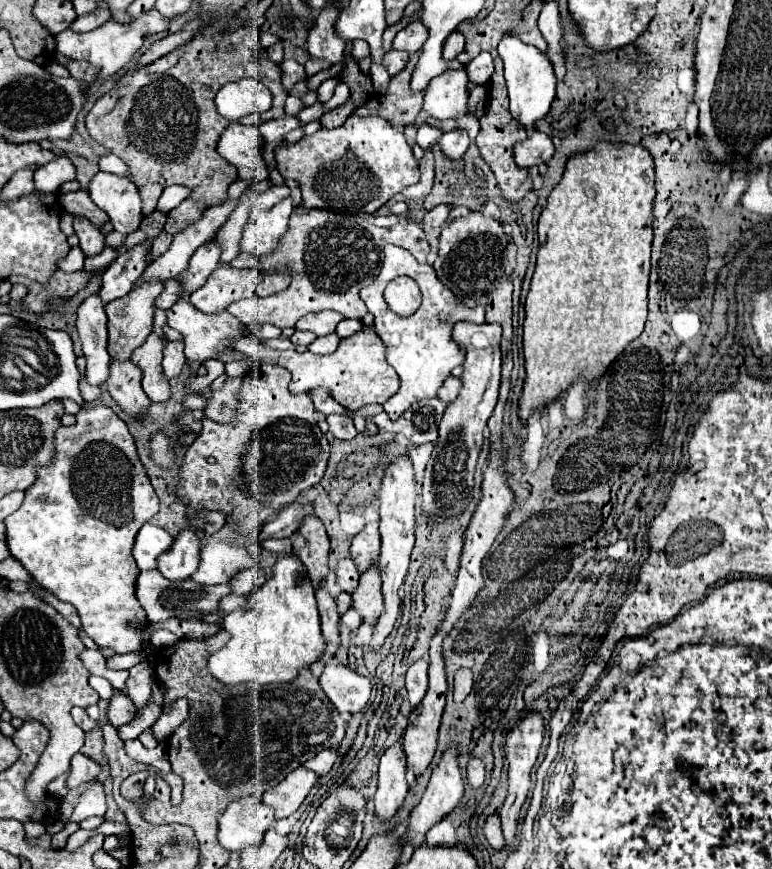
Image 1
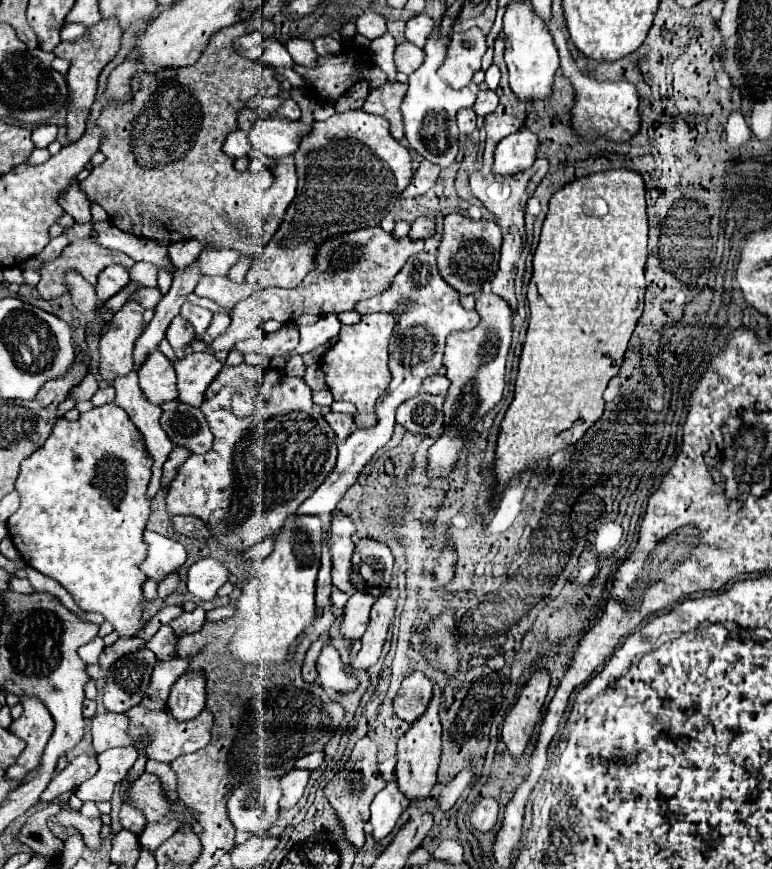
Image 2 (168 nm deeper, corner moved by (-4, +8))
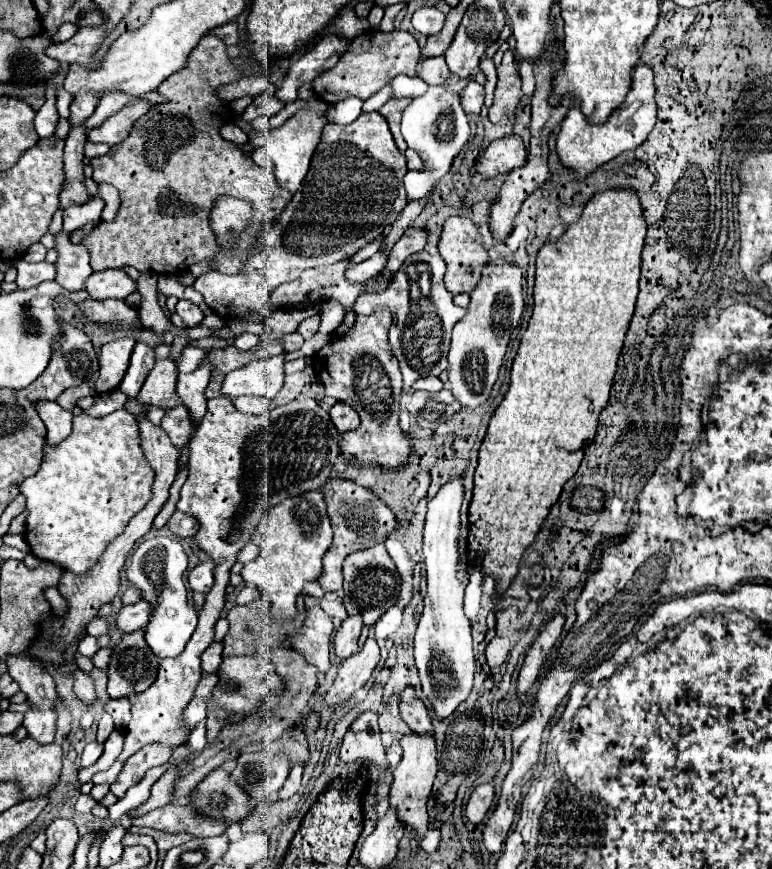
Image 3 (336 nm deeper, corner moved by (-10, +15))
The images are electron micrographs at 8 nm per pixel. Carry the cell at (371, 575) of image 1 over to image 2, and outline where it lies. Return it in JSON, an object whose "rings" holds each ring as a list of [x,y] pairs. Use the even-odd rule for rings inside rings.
{"rings":[[[356,591],[344,605],[344,617],[340,625],[340,635],[348,641],[356,641],[364,635],[368,627],[368,615],[374,599],[364,591]]]}

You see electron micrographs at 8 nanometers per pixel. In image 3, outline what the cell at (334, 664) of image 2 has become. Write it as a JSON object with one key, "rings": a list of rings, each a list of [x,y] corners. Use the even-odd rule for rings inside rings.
{"rings":[[[308,596],[306,604],[308,604],[306,606],[308,618],[304,622],[302,632],[294,636],[292,646],[294,650],[302,652],[310,664],[316,664],[320,672],[328,672],[330,668],[330,630],[334,630],[332,620],[320,608],[318,598]]]}

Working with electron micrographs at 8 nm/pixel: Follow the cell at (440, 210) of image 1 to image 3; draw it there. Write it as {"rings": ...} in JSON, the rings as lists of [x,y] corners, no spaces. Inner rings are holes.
{"rings":[[[408,228],[402,238],[394,244],[392,252],[390,252],[390,258],[386,262],[386,270],[390,272],[390,278],[384,278],[380,286],[370,286],[368,284],[368,290],[366,292],[378,292],[378,290],[384,290],[388,286],[388,282],[392,280],[392,276],[398,272],[398,268],[402,266],[402,262],[414,254],[414,252],[420,252],[424,250],[424,246],[428,244],[428,230],[424,228]]]}

